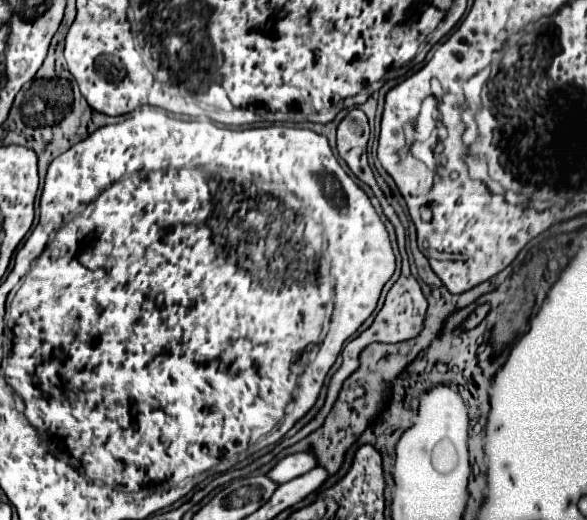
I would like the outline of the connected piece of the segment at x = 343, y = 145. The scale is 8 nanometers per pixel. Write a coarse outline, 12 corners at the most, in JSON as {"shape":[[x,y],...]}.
{"shape":[[361,109],[337,127],[339,157],[393,209],[367,163],[369,123]]}

